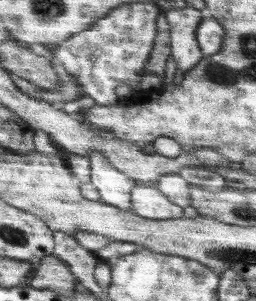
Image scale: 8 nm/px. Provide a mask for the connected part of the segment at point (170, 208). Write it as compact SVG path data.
M154 184L135 185L131 190L131 210L152 220L175 219L183 215L183 207L173 203Z

